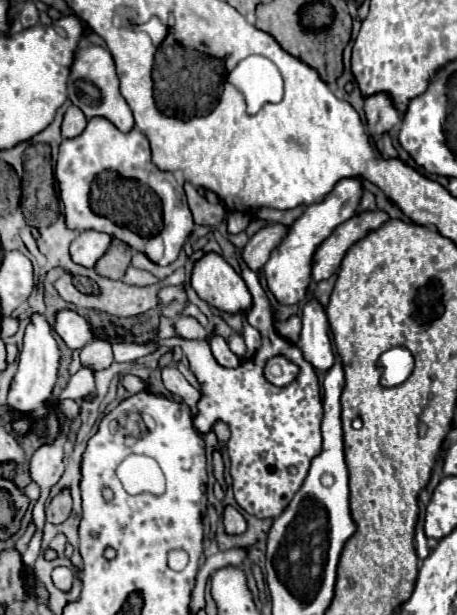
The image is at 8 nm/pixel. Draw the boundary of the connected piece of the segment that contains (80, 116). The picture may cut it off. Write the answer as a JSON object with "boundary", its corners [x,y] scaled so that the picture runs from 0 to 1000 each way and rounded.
{"boundary":[[[149,172],[144,185],[140,185],[140,198],[136,198],[136,221],[140,224],[162,224],[171,221],[184,208],[188,208],[188,189],[171,172]]]}

